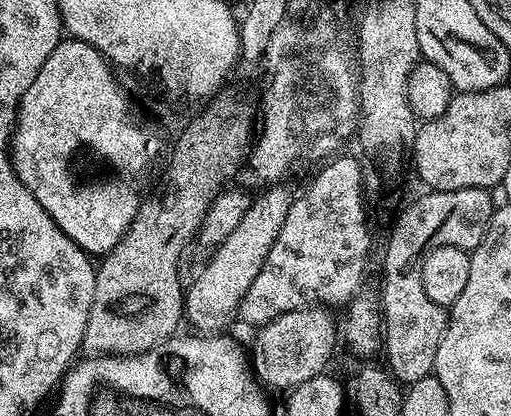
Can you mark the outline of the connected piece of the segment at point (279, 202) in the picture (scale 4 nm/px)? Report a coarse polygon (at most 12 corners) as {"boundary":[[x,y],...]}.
{"boundary":[[274,183],[184,293],[184,317],[218,328],[239,310],[296,196]]}

